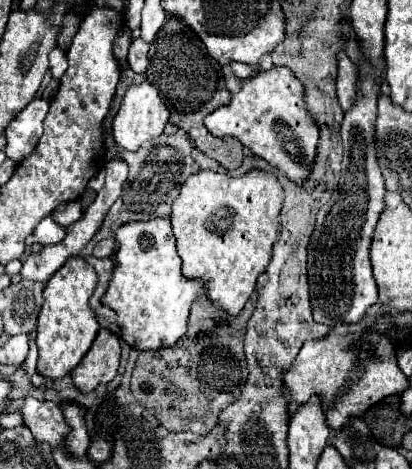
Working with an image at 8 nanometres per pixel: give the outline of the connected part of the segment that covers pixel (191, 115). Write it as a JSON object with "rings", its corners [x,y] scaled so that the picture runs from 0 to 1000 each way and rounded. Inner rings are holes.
{"rings":[[[410,34],[405,47],[396,51],[396,60],[381,68],[381,77],[386,77],[386,85],[381,85],[386,94],[381,98],[371,94],[371,111],[400,107],[400,119],[391,119],[391,128],[376,128],[381,124],[381,115],[376,115],[367,124],[367,141],[357,145],[357,154],[352,158],[333,158],[328,175],[333,179],[371,175],[371,183],[386,188],[386,196],[391,196],[391,205],[400,213],[400,226],[415,239],[415,260],[430,273],[449,277],[454,290],[473,303],[473,311],[493,328],[502,328],[507,337],[527,341],[546,358],[575,358],[575,345],[590,333],[590,316],[570,311],[570,303],[556,303],[556,294],[517,290],[493,264],[493,252],[507,239],[527,235],[532,226],[551,222],[556,205],[561,205],[551,183],[546,183],[546,166],[541,166],[541,149],[536,149],[532,132],[517,128],[502,115],[502,102],[488,90],[488,81],[464,60],[454,60],[454,51],[444,51],[444,43],[430,38],[430,34]],[[561,324],[575,328],[570,341],[561,337]]]}

